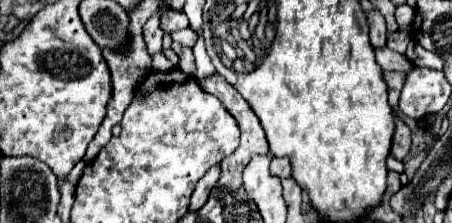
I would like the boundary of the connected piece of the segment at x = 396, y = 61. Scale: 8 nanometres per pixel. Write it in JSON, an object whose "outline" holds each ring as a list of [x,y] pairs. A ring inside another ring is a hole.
{"outline":[[[387,47],[377,51],[377,63],[383,67],[383,71],[401,71],[401,73],[409,73],[415,67],[403,53],[395,53]]]}

